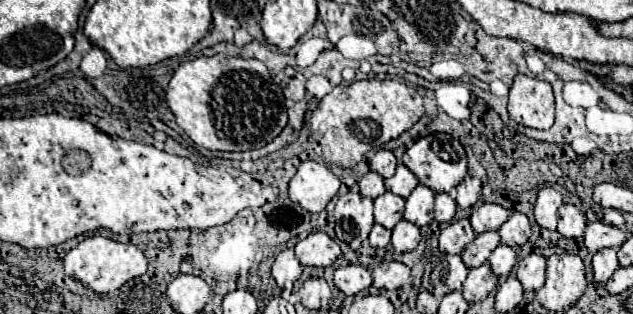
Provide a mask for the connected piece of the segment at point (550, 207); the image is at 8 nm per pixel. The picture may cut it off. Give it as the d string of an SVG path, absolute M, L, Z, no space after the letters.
M545 186L539 190L537 194L537 202L535 202L535 220L541 228L547 228L547 230L555 230L557 228L557 220L559 220L559 206L563 204L563 196L551 188L551 186Z

